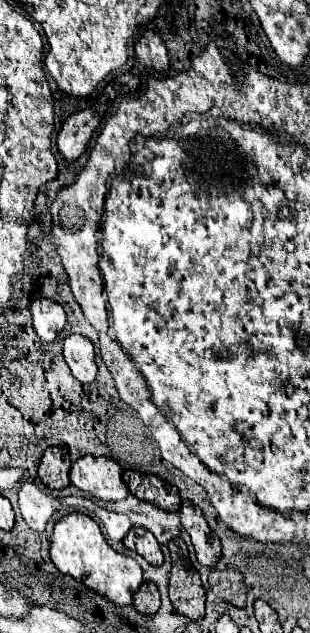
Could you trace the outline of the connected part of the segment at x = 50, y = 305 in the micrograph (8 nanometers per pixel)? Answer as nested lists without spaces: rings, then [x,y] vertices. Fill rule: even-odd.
[[[35,299],[29,309],[33,315],[35,333],[47,343],[55,341],[57,335],[63,331],[65,321],[67,321],[63,307],[51,299]]]

